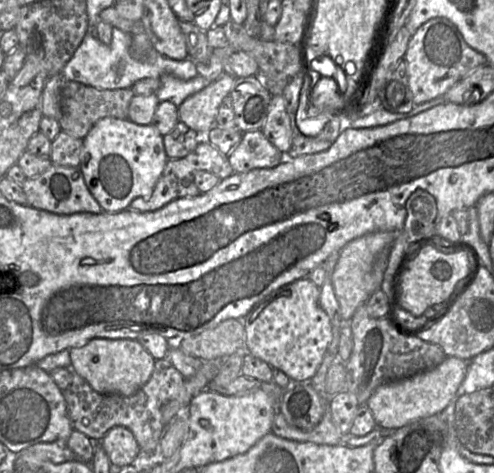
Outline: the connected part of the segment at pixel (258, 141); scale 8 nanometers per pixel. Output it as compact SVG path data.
M261 130L243 132L240 142L227 155L234 173L273 168L285 159Z

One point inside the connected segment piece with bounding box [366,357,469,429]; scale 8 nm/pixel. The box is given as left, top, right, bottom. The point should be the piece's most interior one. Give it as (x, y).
(393, 405)

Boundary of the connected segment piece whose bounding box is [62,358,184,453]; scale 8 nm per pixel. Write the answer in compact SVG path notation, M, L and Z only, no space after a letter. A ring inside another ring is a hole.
M163 358L155 360L150 379L132 396L98 393L74 371L71 384L62 393L74 430L97 442L114 426L123 426L132 432L142 452L153 453L166 427L161 409L167 402L177 397L183 384L183 376L167 358Z

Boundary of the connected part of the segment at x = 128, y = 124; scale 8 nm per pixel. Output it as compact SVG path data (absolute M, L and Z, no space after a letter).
M104 117L83 138L79 166L86 186L103 212L120 212L129 209L135 198L151 195L168 160L163 136L151 124L139 125L129 119Z

